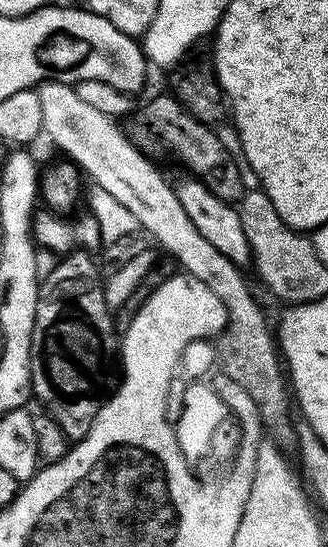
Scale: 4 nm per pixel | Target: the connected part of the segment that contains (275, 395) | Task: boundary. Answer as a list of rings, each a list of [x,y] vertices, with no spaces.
[[[45,81],[39,84],[35,91],[42,105],[43,134],[49,135],[53,145],[65,151],[69,155],[65,156],[85,176],[88,174],[96,182],[93,184],[99,190],[104,191],[110,199],[126,205],[126,209],[130,209],[130,213],[134,213],[139,230],[144,233],[149,231],[156,238],[155,246],[161,252],[172,256],[187,274],[191,275],[193,279],[202,281],[202,285],[206,285],[206,289],[210,289],[210,293],[214,293],[214,297],[218,297],[218,301],[222,301],[228,314],[228,321],[218,336],[220,359],[224,362],[223,374],[227,378],[233,379],[238,385],[242,385],[242,389],[246,389],[246,393],[250,393],[256,406],[256,412],[260,414],[261,424],[267,430],[269,427],[276,435],[282,434],[284,431],[284,398],[289,398],[290,387],[286,382],[286,373],[282,368],[281,358],[278,356],[273,330],[270,327],[268,329],[268,325],[264,321],[264,311],[260,308],[259,301],[252,296],[252,291],[248,288],[243,273],[240,272],[243,270],[237,264],[232,263],[228,257],[222,257],[222,253],[218,253],[218,249],[214,249],[214,245],[210,245],[210,241],[206,241],[206,237],[202,237],[202,233],[198,233],[194,221],[190,221],[190,217],[186,217],[186,209],[182,209],[182,201],[178,201],[175,186],[164,180],[163,173],[148,160],[151,158],[132,142],[125,130],[123,133],[116,124],[119,122],[113,116],[101,113],[86,101],[82,101],[82,97],[78,97],[75,86],[71,83]]]

